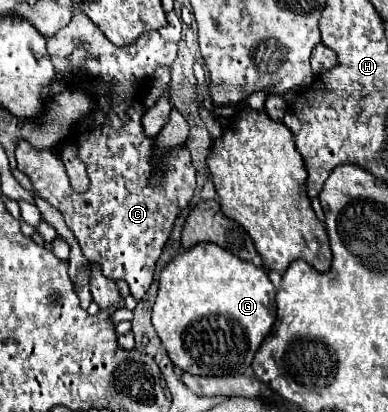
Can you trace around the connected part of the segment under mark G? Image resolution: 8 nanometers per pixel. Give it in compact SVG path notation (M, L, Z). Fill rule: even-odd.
M197 243L177 253L159 275L159 291L153 305L153 327L167 349L171 361L181 371L193 375L245 373L261 341L275 323L275 287L265 269L243 261L215 243Z

